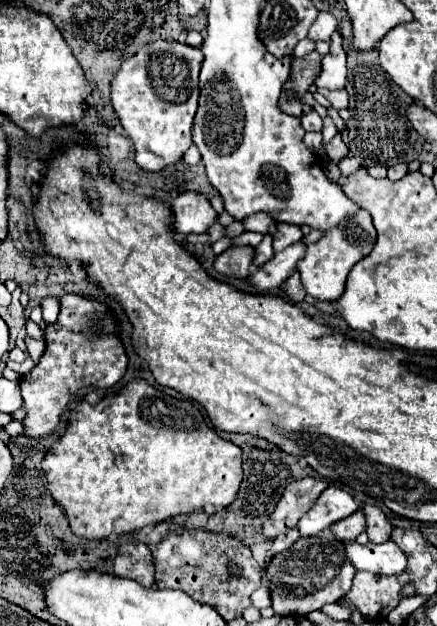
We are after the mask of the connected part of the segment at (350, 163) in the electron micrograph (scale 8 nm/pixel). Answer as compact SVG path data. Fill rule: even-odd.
M347 156L341 162L339 162L338 167L341 172L341 176L346 178L350 174L355 173L361 167L361 164L354 157Z

